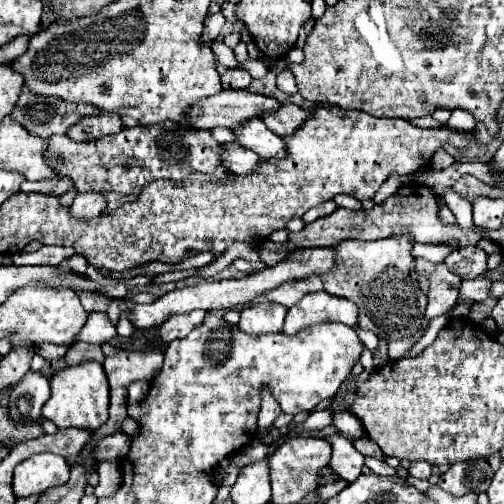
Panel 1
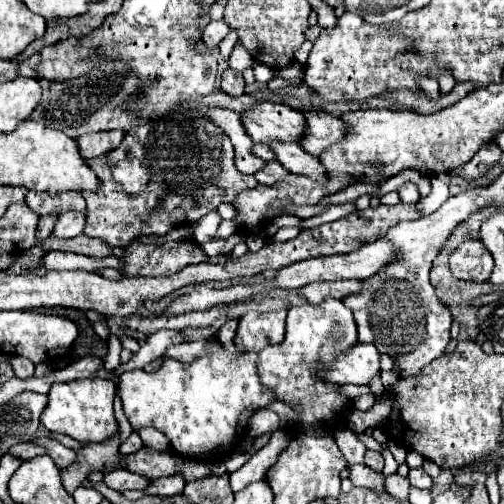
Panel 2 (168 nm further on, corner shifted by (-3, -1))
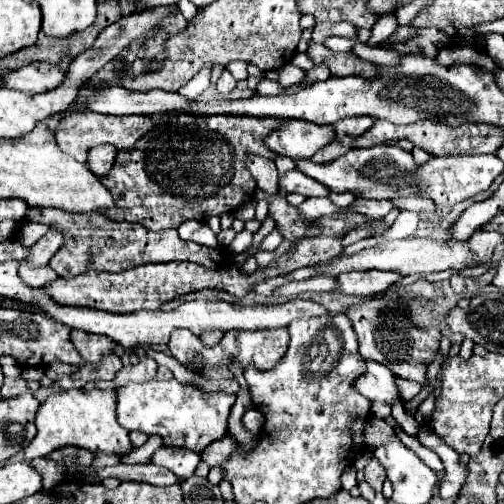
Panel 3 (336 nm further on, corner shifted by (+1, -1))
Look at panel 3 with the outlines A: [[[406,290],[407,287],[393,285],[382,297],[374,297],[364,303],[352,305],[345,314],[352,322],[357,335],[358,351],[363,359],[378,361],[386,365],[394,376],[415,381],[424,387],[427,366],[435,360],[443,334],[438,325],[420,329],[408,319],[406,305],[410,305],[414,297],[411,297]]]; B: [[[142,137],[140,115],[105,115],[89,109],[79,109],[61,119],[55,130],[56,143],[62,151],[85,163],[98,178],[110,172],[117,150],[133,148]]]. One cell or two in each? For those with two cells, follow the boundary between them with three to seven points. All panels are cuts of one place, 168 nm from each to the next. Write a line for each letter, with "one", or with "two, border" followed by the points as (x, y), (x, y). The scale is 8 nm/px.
A: one
B: two, border (116, 150), (109, 143), (96, 144), (86, 153), (85, 162)

